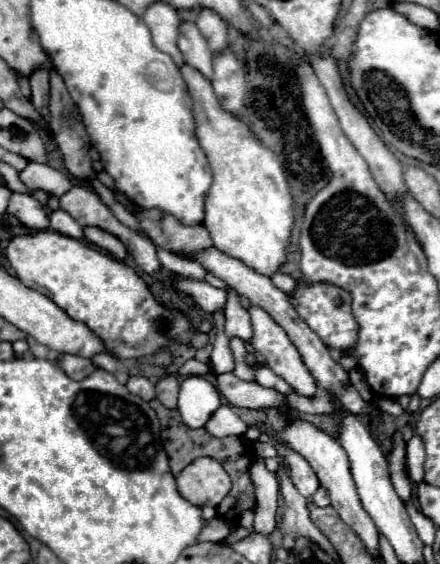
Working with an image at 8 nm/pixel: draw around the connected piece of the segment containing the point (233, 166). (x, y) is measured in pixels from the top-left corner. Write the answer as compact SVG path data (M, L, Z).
M184 65L182 77L188 85L188 91L194 99L194 117L196 117L196 137L200 141L200 147L204 149L210 169L214 173L212 187L206 195L206 217L204 217L204 227L210 231L214 247L220 249L222 253L240 259L246 263L250 269L254 269L260 275L272 277L276 271L280 271L282 265L286 265L288 259L288 245L290 245L290 235L292 227L296 221L296 211L294 211L294 199L292 199L292 189L288 185L284 165L280 157L262 145L254 133L248 129L246 123L242 123L238 117L232 117L230 113L224 113L216 101L216 95L212 91L212 83L204 79L196 69L190 65Z

